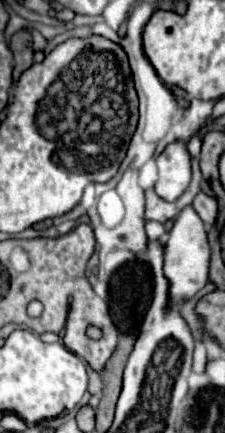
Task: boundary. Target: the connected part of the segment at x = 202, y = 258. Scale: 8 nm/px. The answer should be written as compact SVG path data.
M185 206L181 210L181 214L177 216L175 224L173 224L173 230L169 234L169 240L165 244L165 276L169 278L171 282L171 304L177 306L181 304L183 300L191 298L193 294L197 294L205 282L209 280L207 278L207 272L209 272L209 242L207 242L207 232L205 232L205 226L203 226L203 220L197 216L197 212L193 210L193 206Z

